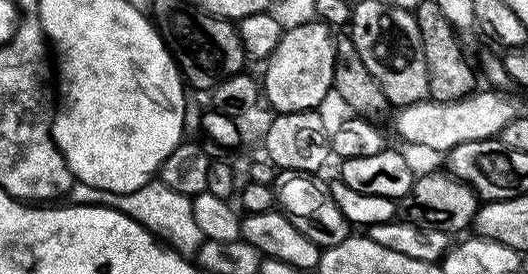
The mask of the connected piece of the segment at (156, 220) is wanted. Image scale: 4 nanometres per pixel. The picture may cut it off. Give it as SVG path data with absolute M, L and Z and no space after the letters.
M159 181L142 185L142 189L134 189L125 195L109 195L108 192L99 191L85 183L73 182L70 199L76 205L107 204L109 207L116 208L126 217L141 223L149 233L185 257L195 256L196 251L205 240L202 229L198 229L198 224L194 221L191 198L170 189L166 184Z

